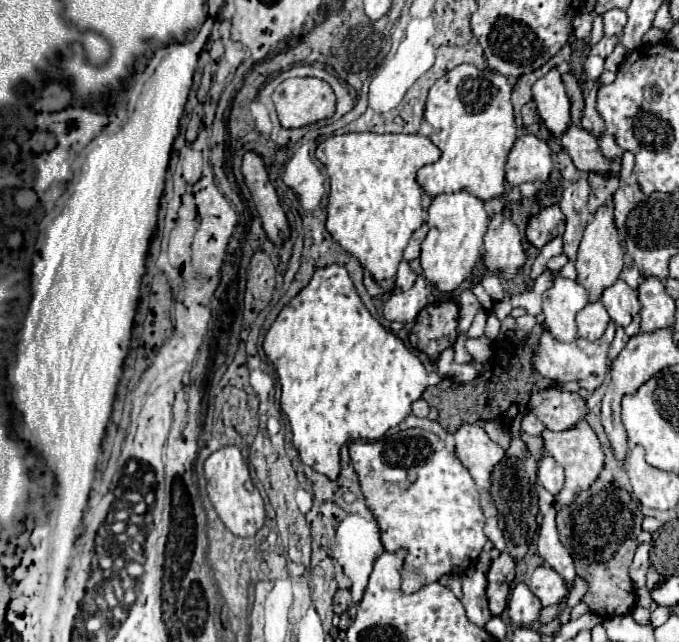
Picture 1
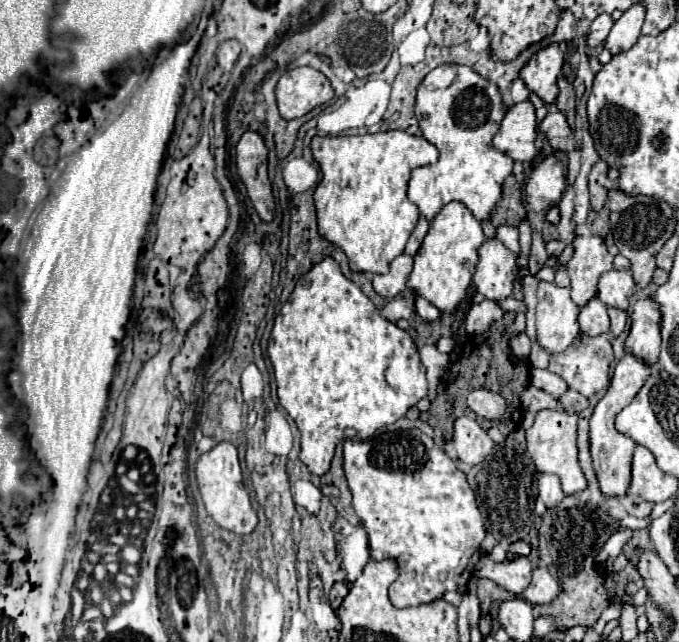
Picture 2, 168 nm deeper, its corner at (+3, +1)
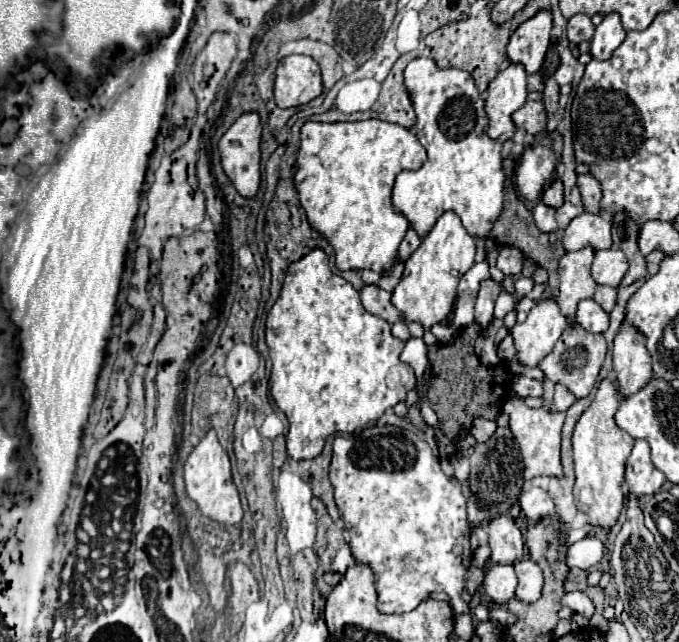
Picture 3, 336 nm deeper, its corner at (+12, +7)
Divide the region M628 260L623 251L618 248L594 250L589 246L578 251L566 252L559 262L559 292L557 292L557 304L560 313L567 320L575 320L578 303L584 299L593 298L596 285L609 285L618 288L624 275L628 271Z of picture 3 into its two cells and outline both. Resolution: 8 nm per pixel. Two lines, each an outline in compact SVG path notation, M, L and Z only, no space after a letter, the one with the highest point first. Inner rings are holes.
M589 246L566 252L559 262L557 304L567 320L575 320L578 303L593 298L596 282L591 274L595 250Z
M618 248L595 250L591 274L596 284L618 288L628 271L628 260Z

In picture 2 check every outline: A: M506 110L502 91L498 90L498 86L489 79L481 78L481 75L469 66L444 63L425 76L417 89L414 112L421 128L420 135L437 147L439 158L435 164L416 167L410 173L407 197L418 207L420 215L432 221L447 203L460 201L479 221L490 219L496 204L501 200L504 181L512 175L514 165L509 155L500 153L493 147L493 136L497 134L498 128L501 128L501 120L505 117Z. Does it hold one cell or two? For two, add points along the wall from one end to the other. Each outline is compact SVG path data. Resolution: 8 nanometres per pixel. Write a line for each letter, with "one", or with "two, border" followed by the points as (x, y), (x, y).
A: one

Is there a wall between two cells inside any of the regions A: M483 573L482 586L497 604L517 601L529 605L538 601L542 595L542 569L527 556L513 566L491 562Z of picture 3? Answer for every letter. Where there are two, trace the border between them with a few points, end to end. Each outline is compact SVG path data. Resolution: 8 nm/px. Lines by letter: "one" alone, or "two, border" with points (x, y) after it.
A: two, border (513, 566), (516, 576), (514, 600)

